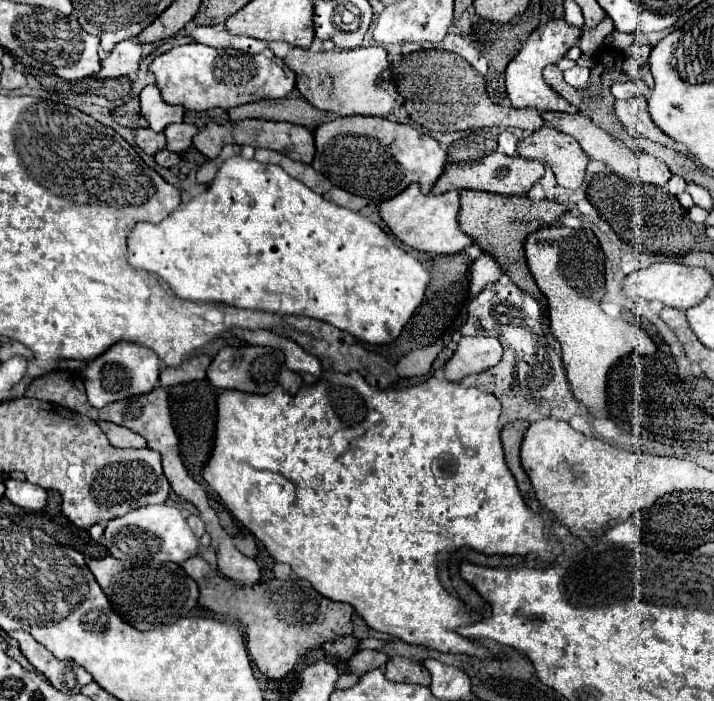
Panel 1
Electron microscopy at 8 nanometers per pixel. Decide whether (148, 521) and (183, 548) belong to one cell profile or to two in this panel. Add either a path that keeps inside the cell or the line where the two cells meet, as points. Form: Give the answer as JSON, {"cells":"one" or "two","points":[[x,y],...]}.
{"cells":"one","points":[[174,525]]}

